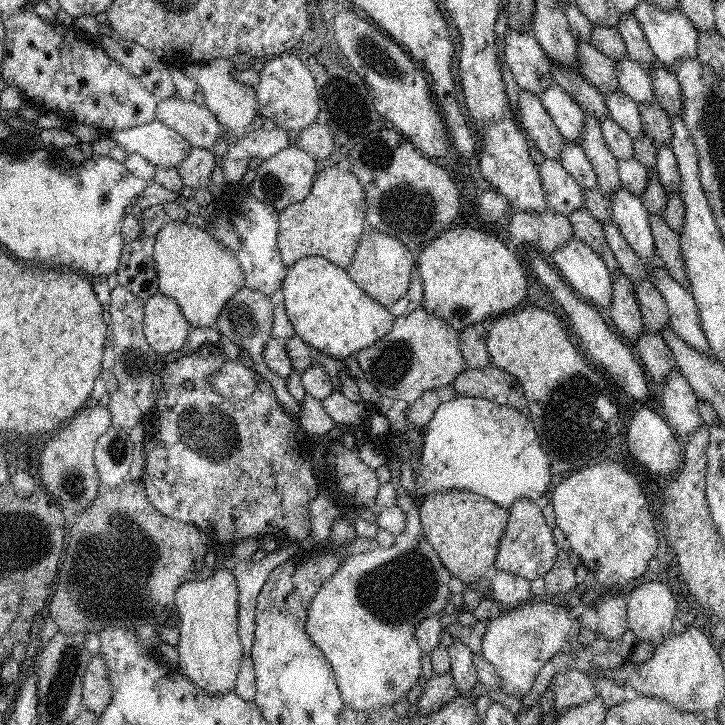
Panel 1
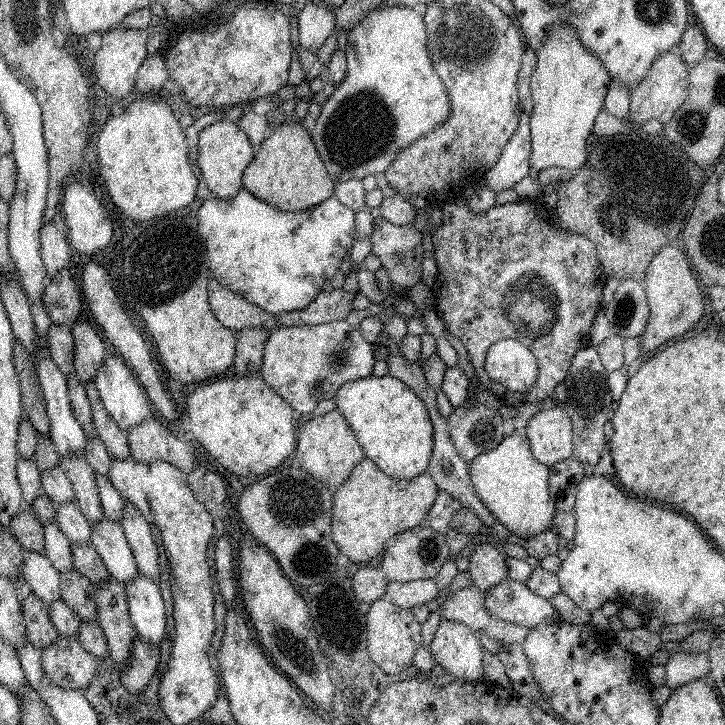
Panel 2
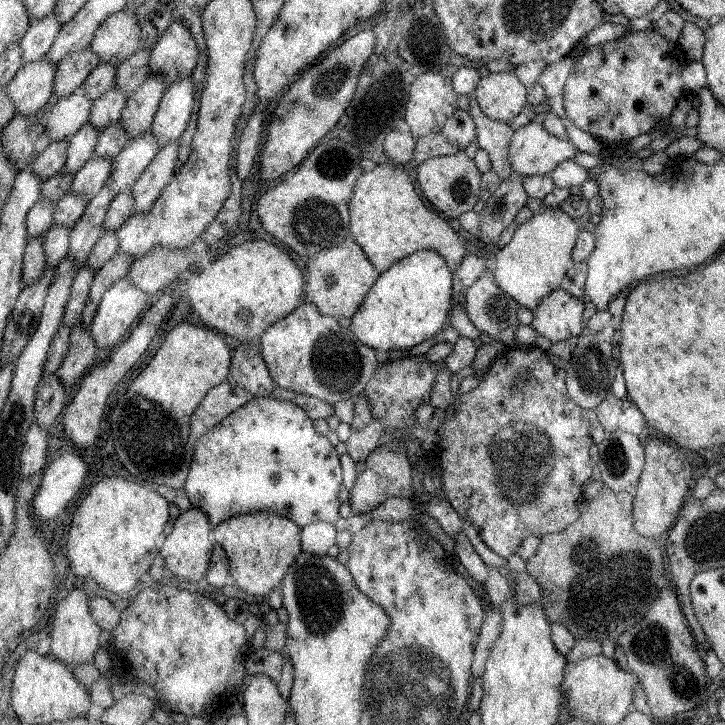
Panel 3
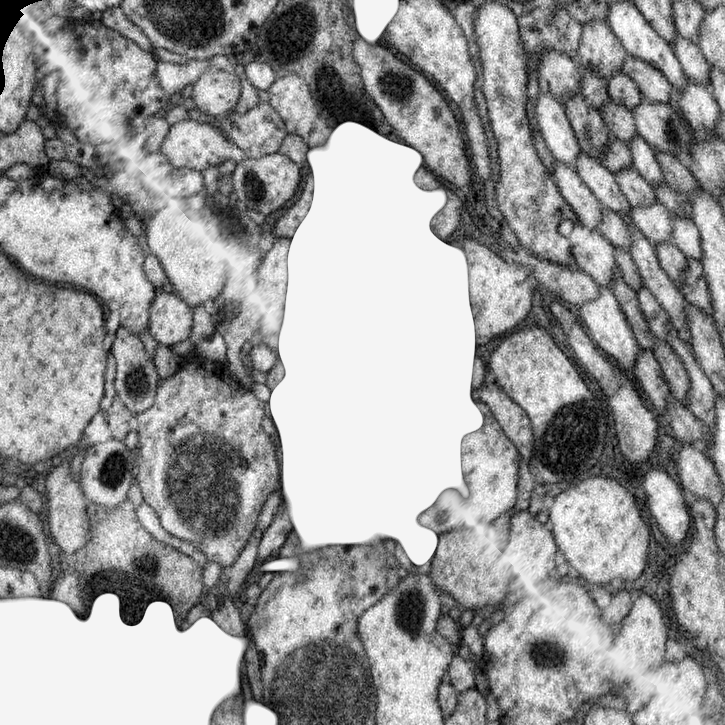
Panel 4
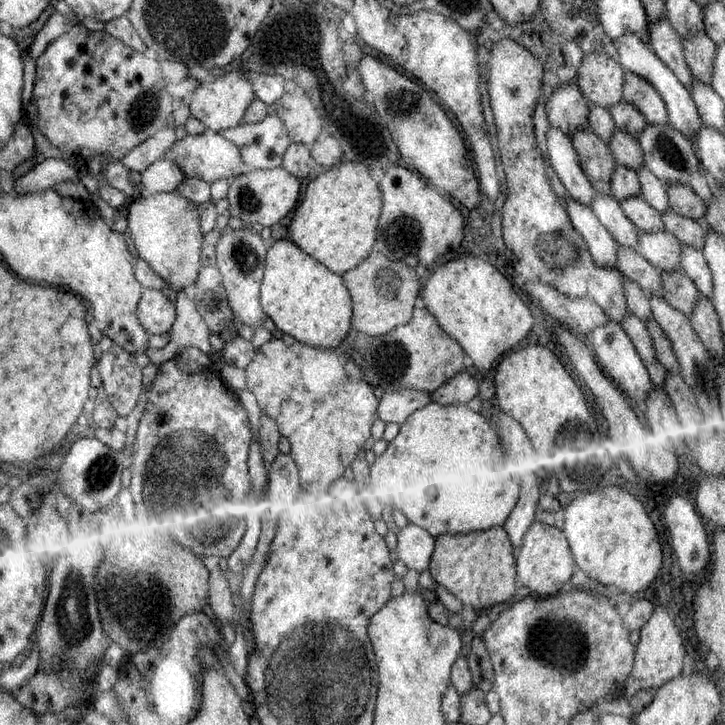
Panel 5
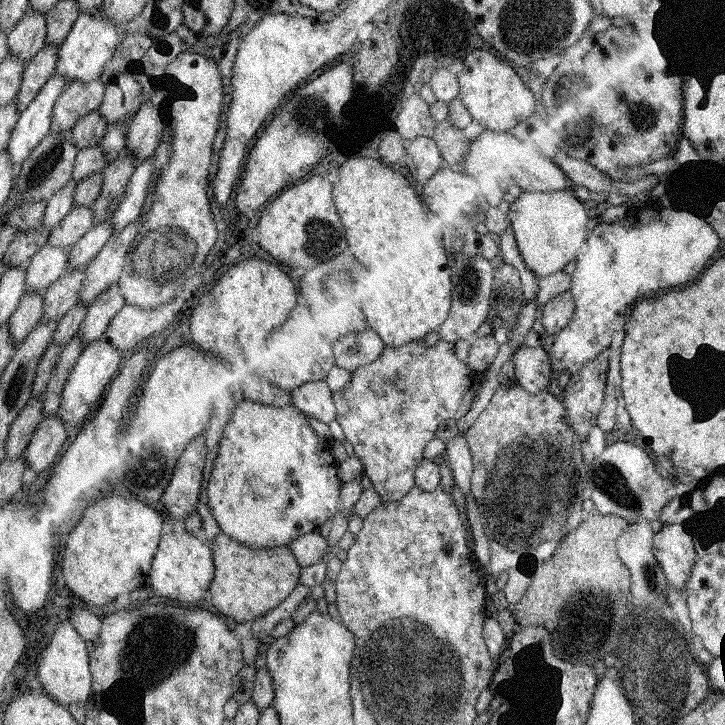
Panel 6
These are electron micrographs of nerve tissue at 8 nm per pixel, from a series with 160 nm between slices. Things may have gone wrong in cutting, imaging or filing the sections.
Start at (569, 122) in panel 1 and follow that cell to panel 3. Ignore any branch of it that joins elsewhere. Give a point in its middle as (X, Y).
(132, 160)

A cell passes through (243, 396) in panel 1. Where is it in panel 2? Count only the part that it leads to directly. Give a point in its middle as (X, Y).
(508, 361)

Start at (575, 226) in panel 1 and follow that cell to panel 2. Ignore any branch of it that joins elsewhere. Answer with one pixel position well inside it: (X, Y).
(115, 440)

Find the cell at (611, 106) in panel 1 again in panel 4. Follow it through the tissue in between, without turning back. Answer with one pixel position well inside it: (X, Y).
(644, 160)

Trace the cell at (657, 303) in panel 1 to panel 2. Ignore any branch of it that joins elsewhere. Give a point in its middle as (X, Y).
(61, 345)

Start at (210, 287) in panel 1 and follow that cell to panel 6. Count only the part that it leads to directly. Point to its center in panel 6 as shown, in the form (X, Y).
(549, 227)

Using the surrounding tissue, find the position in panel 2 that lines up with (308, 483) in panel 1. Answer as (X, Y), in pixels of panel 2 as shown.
(435, 252)

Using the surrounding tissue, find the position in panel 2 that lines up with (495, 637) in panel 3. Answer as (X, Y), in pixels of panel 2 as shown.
(538, 112)

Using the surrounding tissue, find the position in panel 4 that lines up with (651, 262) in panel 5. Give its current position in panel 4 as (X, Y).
(652, 253)

